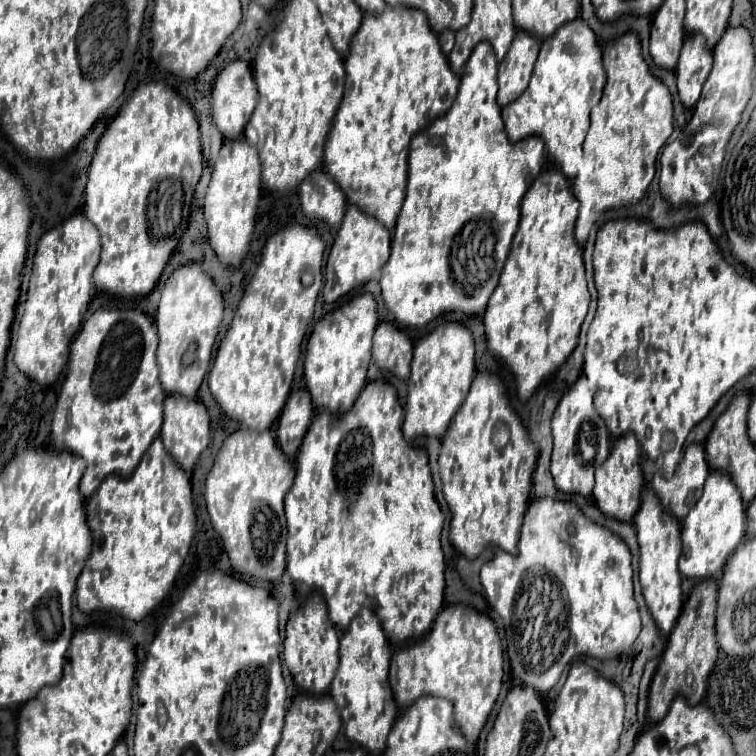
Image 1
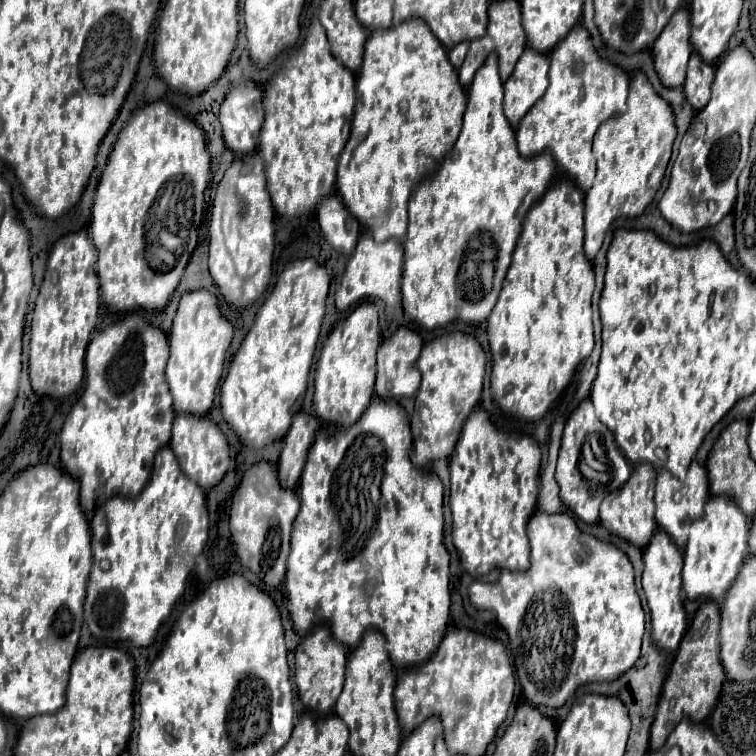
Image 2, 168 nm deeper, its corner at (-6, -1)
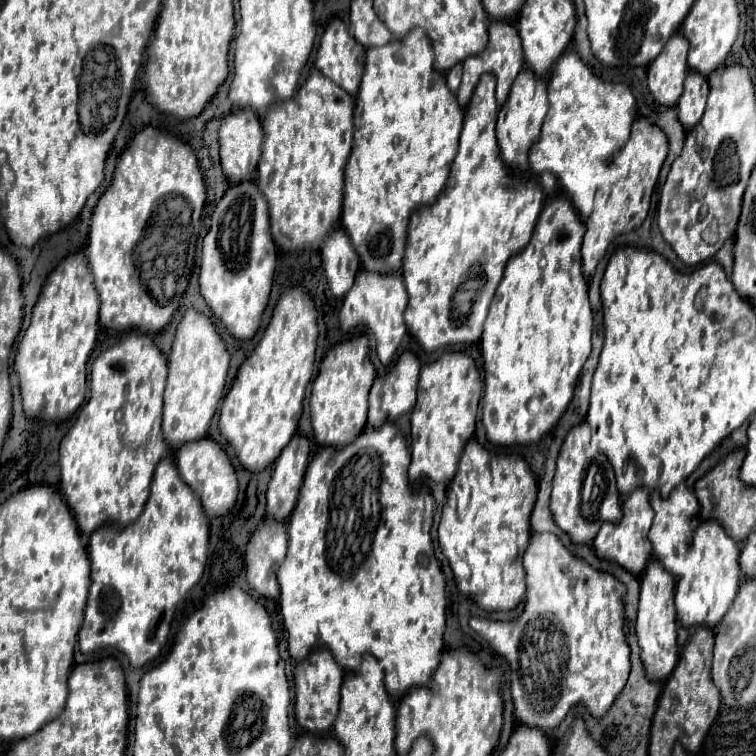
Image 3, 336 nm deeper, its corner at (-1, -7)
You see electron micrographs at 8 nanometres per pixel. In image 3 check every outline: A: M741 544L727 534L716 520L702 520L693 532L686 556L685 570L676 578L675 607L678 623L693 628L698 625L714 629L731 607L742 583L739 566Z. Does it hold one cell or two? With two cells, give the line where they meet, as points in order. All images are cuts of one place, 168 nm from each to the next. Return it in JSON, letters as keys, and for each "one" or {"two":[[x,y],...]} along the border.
{"A":"one"}

